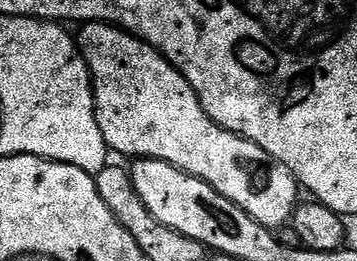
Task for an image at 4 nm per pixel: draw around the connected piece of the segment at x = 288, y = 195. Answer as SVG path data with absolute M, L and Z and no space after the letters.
M90 21L80 26L81 34L75 40L81 57L89 68L89 77L93 80L93 105L97 108L99 131L103 131L103 139L114 154L122 153L128 159L150 157L171 163L199 179L203 183L211 183L219 195L231 199L255 223L274 231L280 231L293 220L293 212L299 204L299 182L291 170L283 167L263 147L219 127L203 111L197 98L197 92L187 83L187 79L172 65L166 57L162 57L153 46L141 38L118 29L116 25L107 25L100 21Z

